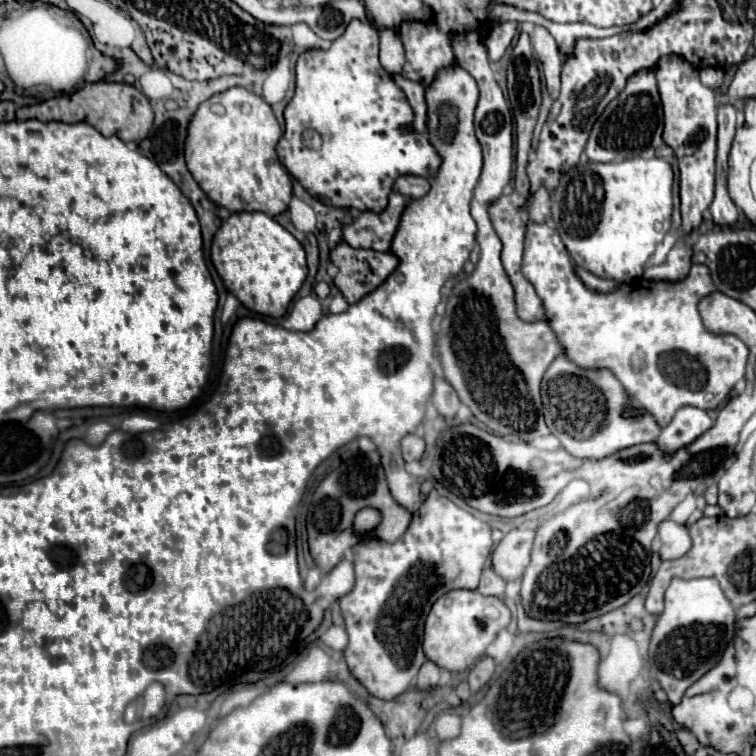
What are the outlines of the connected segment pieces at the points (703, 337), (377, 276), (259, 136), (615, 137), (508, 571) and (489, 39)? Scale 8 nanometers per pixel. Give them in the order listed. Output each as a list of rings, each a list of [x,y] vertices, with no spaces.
[[[529,222],[523,254],[523,276],[533,284],[537,296],[541,298],[547,312],[547,322],[557,334],[565,356],[579,368],[609,368],[629,392],[633,406],[653,414],[661,426],[669,424],[681,406],[715,410],[729,398],[737,380],[745,376],[749,348],[737,336],[715,336],[701,324],[697,304],[705,296],[717,292],[717,286],[711,280],[711,272],[703,264],[693,264],[689,276],[677,282],[637,278],[623,282],[613,292],[595,292],[587,288],[575,274],[573,260],[557,230],[547,222]]]
[[[339,242],[331,250],[329,260],[339,270],[333,282],[349,304],[359,302],[365,294],[373,292],[399,264],[391,252],[357,250],[345,242]]]
[[[235,86],[199,104],[189,120],[185,162],[201,190],[215,204],[229,212],[257,210],[267,216],[277,216],[287,210],[293,196],[291,180],[275,156],[279,138],[281,126],[271,106],[255,92]]]
[[[641,70],[627,80],[625,90],[595,120],[585,154],[591,162],[617,162],[639,156],[645,148],[657,148],[663,132],[663,110],[653,70]]]
[[[515,528],[507,532],[493,550],[493,570],[507,582],[519,578],[525,572],[529,564],[533,534],[533,530]]]
[[[499,22],[489,30],[489,34],[485,36],[485,46],[489,50],[491,60],[499,60],[505,54],[515,32],[517,32],[517,22]]]

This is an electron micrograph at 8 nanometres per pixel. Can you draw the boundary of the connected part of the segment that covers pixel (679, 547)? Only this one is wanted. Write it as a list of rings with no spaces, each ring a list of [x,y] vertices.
[[[663,520],[659,524],[659,554],[661,560],[675,560],[681,558],[683,554],[689,552],[691,548],[691,536],[689,536],[689,526],[687,524],[679,524],[673,520]]]

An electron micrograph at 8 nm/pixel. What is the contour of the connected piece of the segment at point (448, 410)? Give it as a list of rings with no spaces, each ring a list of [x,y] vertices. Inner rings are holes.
[[[435,378],[431,402],[435,404],[435,408],[441,416],[455,416],[459,404],[461,404],[457,392],[453,392],[453,386],[443,378]]]

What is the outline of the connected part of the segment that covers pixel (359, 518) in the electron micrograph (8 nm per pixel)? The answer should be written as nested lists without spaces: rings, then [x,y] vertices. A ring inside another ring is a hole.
[[[371,508],[359,510],[357,516],[355,516],[355,522],[353,522],[353,526],[355,526],[357,532],[367,532],[367,530],[375,528],[377,524],[379,524],[379,512],[371,510]]]

